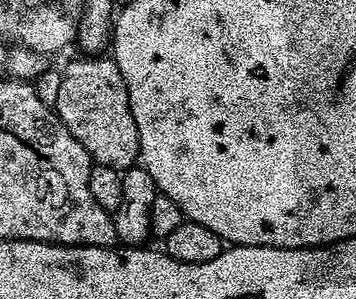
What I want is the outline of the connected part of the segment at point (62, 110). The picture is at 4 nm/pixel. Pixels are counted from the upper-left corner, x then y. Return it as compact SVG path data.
M80 57L84 59L76 59L73 63L68 63L64 67L64 72L60 75L60 84L56 87L56 103L54 99L54 110L57 117L62 121L62 125L66 125L66 129L70 129L70 133L74 133L74 137L78 141L78 145L82 145L82 149L86 149L88 156L92 158L95 165L106 165L106 169L114 169L121 173L130 167L137 166L140 158L140 142L138 141L138 125L134 125L134 117L130 113L130 97L126 89L126 81L122 81L122 73L118 69L115 59L111 57Z

